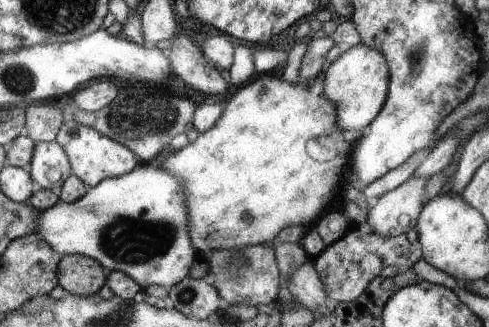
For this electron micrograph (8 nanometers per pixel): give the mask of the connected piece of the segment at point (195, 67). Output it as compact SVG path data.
M177 35L174 45L164 53L172 61L175 75L196 91L204 95L224 95L228 91L229 81L226 73L219 73L208 64L203 51L190 39Z

